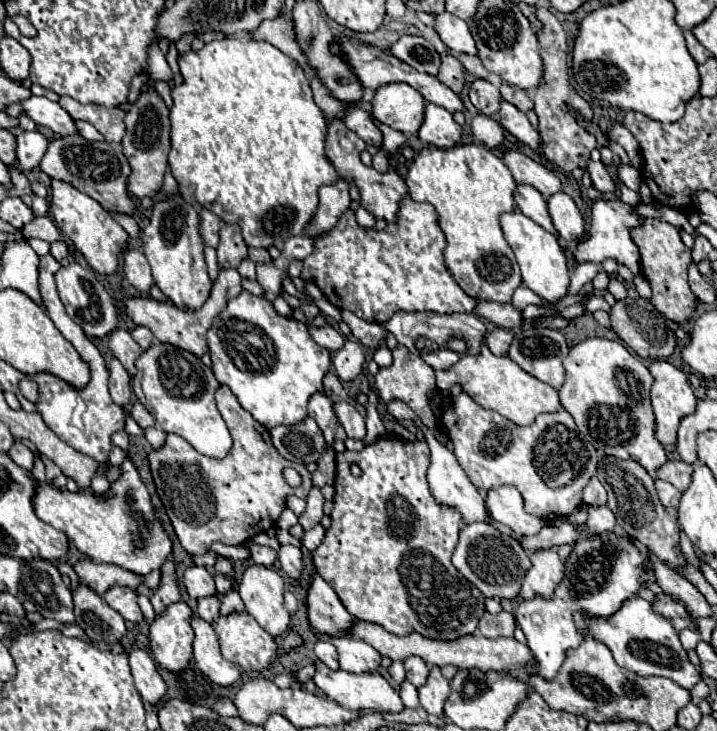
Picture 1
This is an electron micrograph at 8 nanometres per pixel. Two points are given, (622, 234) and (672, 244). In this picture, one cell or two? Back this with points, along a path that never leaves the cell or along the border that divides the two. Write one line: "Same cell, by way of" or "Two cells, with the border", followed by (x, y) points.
Two cells, with the border (641, 273), (640, 250), (636, 243), (634, 243), (634, 239), (632, 239), (632, 229), (640, 228), (644, 225), (646, 217)

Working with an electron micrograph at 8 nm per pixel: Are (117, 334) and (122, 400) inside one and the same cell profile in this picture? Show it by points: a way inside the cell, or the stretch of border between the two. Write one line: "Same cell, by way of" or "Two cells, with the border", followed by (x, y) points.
Two cells, with the border (110, 357), (119, 359), (120, 363), (124, 366), (124, 369), (126, 369), (126, 371), (131, 376)

